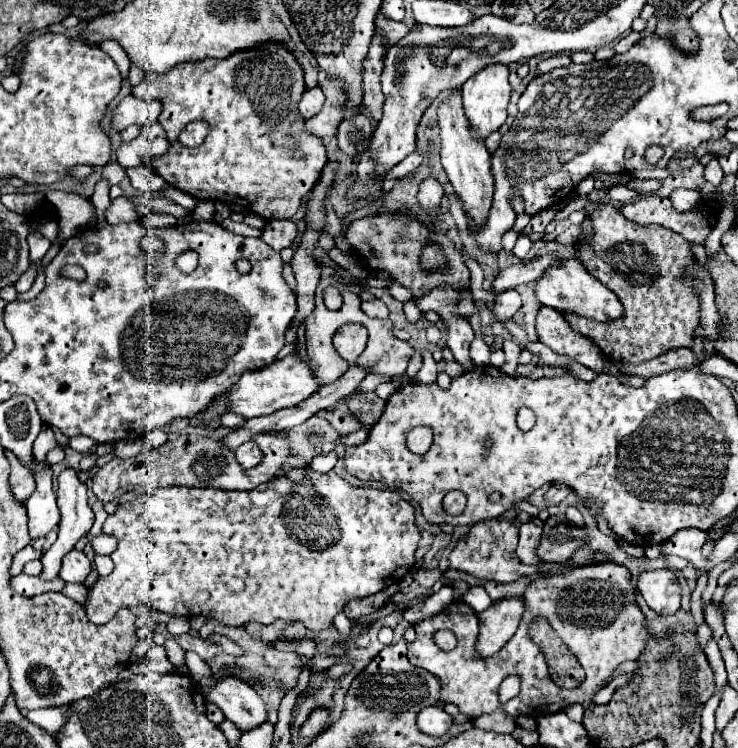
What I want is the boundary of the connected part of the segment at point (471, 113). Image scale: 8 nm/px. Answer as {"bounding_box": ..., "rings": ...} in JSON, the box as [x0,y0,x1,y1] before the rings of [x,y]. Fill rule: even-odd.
{"bounding_box":[461,66,511,140],"rings":[[[487,66],[485,70],[477,72],[471,80],[467,80],[461,88],[463,96],[463,112],[469,120],[469,128],[473,138],[485,140],[491,132],[499,130],[507,120],[507,104],[511,94],[511,84],[507,80],[509,68],[507,66]]]}

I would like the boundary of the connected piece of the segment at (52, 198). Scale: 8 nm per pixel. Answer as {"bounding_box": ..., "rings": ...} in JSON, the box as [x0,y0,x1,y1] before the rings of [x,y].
{"bounding_box":[45,190,95,242],"rings":[[[47,190],[45,198],[59,212],[59,242],[65,242],[79,226],[85,226],[95,218],[95,208],[87,198],[63,190]]]}

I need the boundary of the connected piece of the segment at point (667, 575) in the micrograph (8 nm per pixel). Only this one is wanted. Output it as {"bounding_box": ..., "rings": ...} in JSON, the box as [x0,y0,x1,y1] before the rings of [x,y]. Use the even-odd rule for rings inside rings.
{"bounding_box":[637,570,681,616],"rings":[[[647,570],[637,578],[637,588],[647,606],[661,616],[675,614],[681,602],[679,580],[671,570]]]}

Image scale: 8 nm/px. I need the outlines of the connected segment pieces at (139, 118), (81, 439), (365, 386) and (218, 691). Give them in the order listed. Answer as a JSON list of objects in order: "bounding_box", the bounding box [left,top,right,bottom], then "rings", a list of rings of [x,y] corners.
[{"bounding_box":[111,94,159,130],"rings":[[[133,94],[125,96],[119,106],[113,110],[113,118],[111,118],[111,126],[115,130],[125,130],[127,126],[139,124],[139,126],[147,126],[151,122],[157,120],[159,116],[159,102],[149,102],[149,100],[141,100],[135,98]]]},{"bounding_box":[69,436,95,452],"rings":[[[75,436],[75,438],[69,440],[69,446],[73,450],[77,450],[77,452],[89,452],[95,446],[95,442],[91,438],[87,438],[87,436]]]},{"bounding_box":[359,374,391,392],"rings":[[[367,374],[367,378],[361,382],[359,390],[373,392],[381,382],[391,382],[391,378],[389,378],[389,376],[385,376],[385,374]]]},{"bounding_box":[207,678,269,732],"rings":[[[225,678],[225,682],[213,686],[207,698],[215,702],[225,718],[233,722],[241,732],[253,730],[267,722],[269,714],[265,702],[251,686],[237,682],[237,678]]]}]

